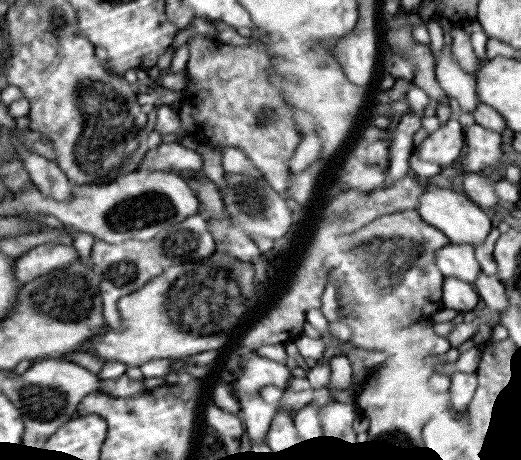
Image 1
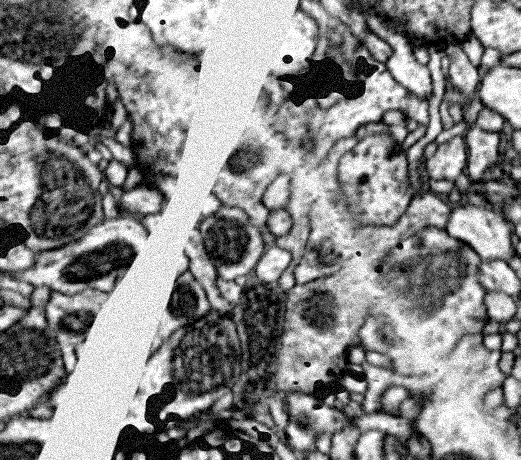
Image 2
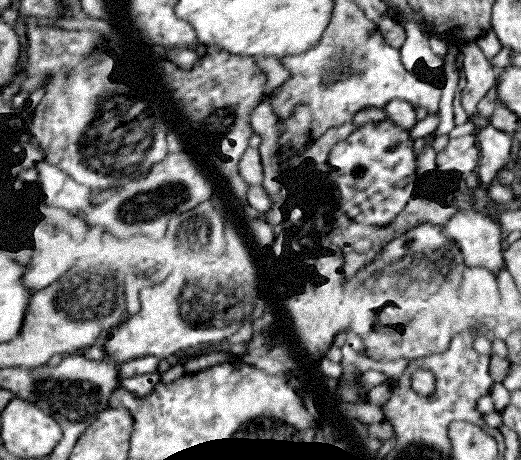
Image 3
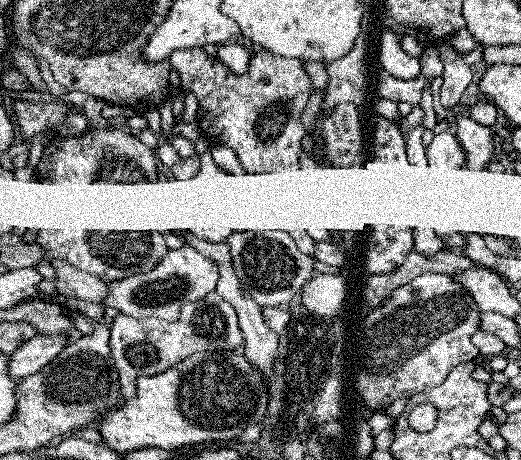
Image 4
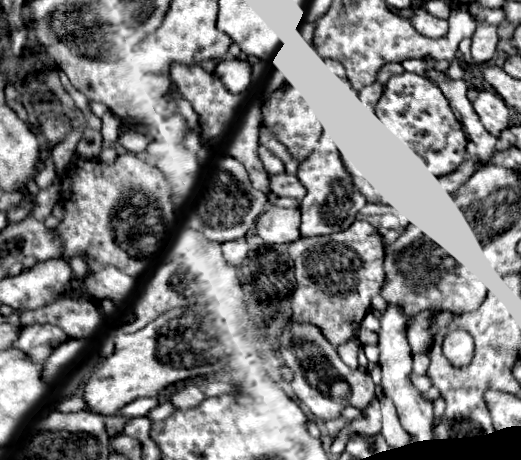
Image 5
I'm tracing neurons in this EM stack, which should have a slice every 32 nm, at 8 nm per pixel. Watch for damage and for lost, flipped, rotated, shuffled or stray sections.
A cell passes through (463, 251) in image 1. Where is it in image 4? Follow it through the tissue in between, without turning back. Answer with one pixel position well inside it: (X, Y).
(493, 323)

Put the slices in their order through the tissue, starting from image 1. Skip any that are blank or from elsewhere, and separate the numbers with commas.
1, 2, 3, 4, 5

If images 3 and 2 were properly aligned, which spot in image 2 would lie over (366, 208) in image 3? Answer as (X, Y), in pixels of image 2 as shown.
(371, 212)

